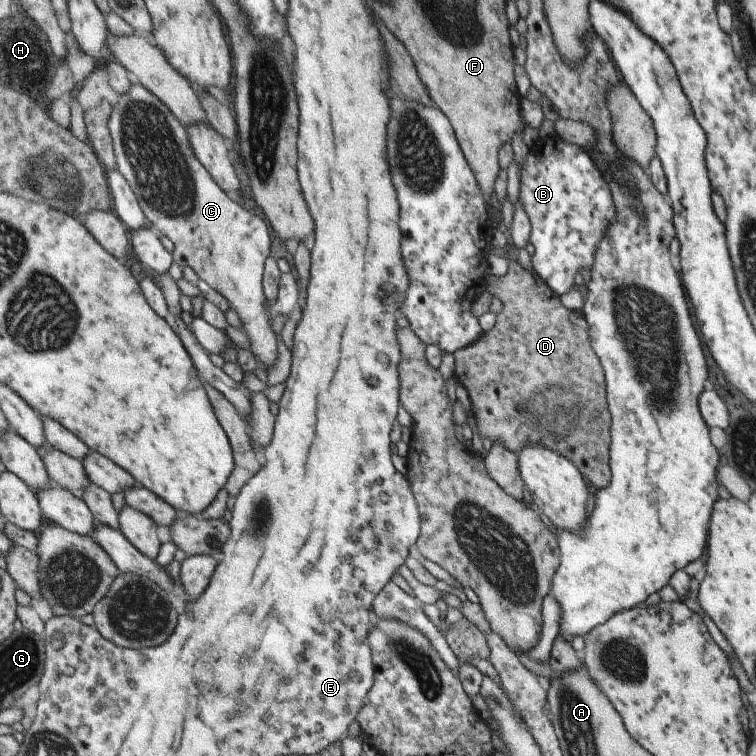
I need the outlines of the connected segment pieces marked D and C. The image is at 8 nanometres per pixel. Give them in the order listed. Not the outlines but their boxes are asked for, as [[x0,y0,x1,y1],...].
[[452,259,610,489],[107,84,277,368]]

